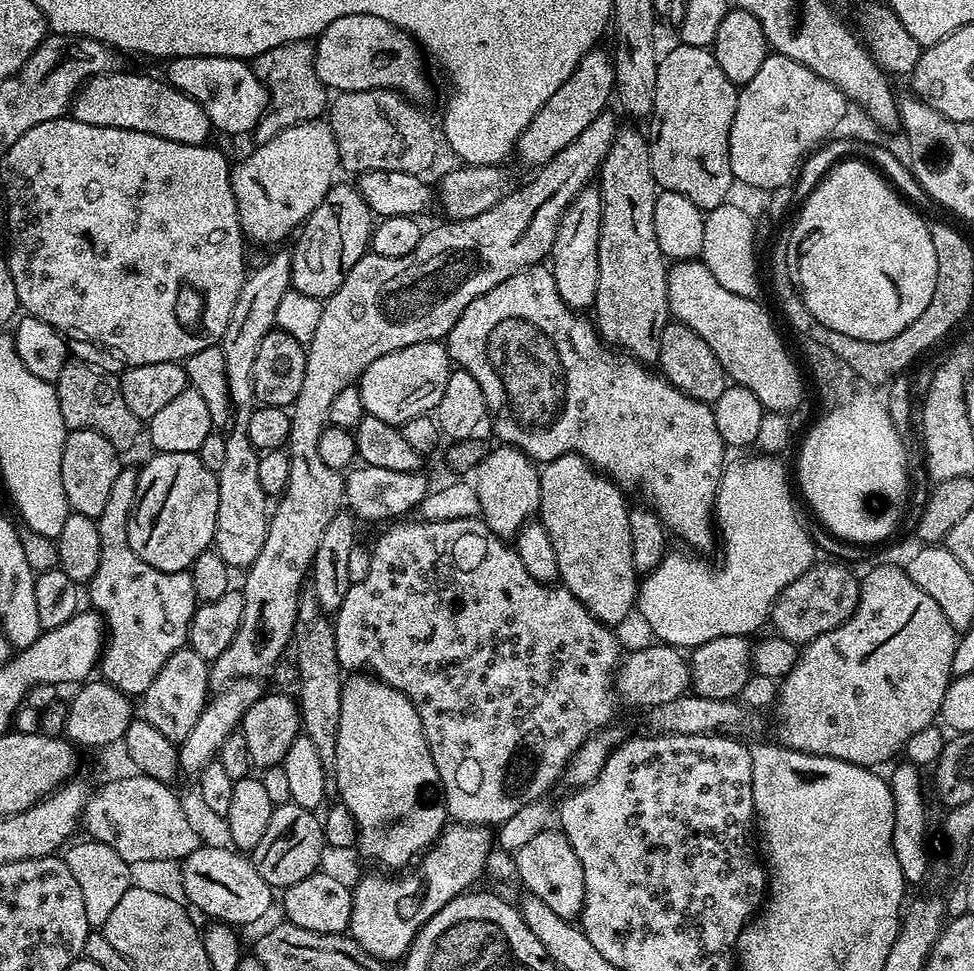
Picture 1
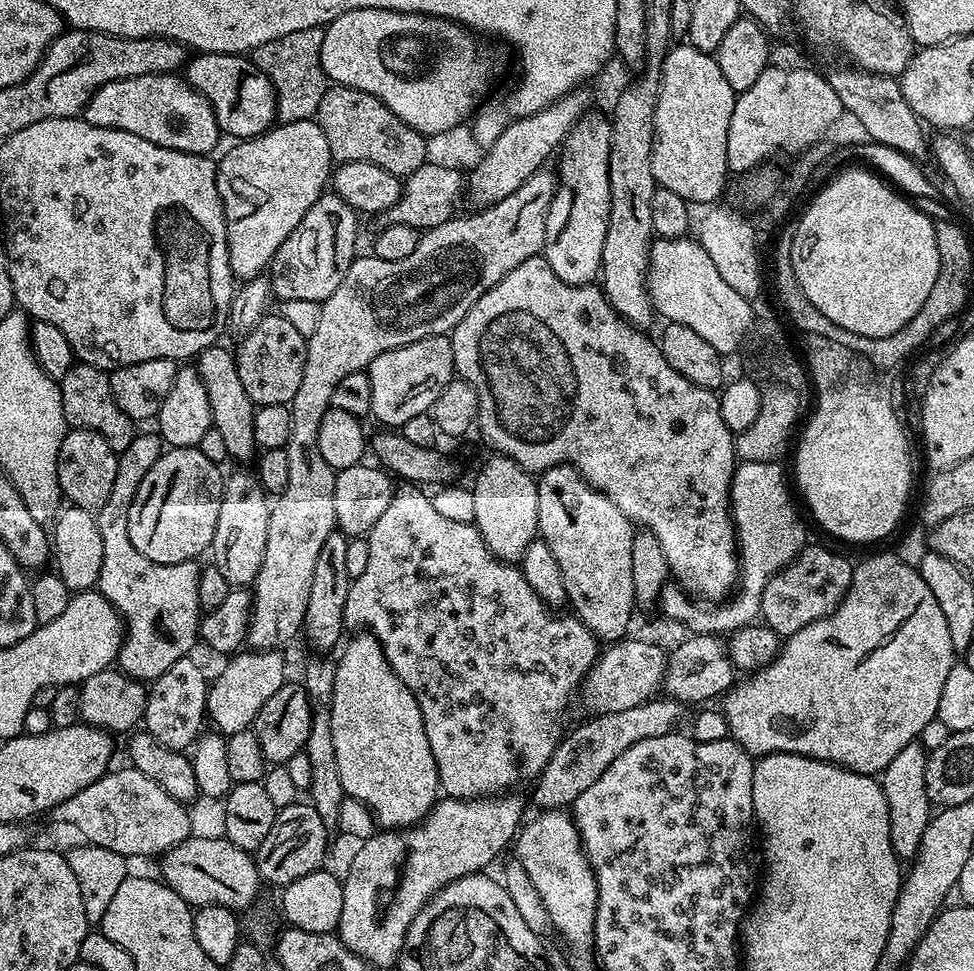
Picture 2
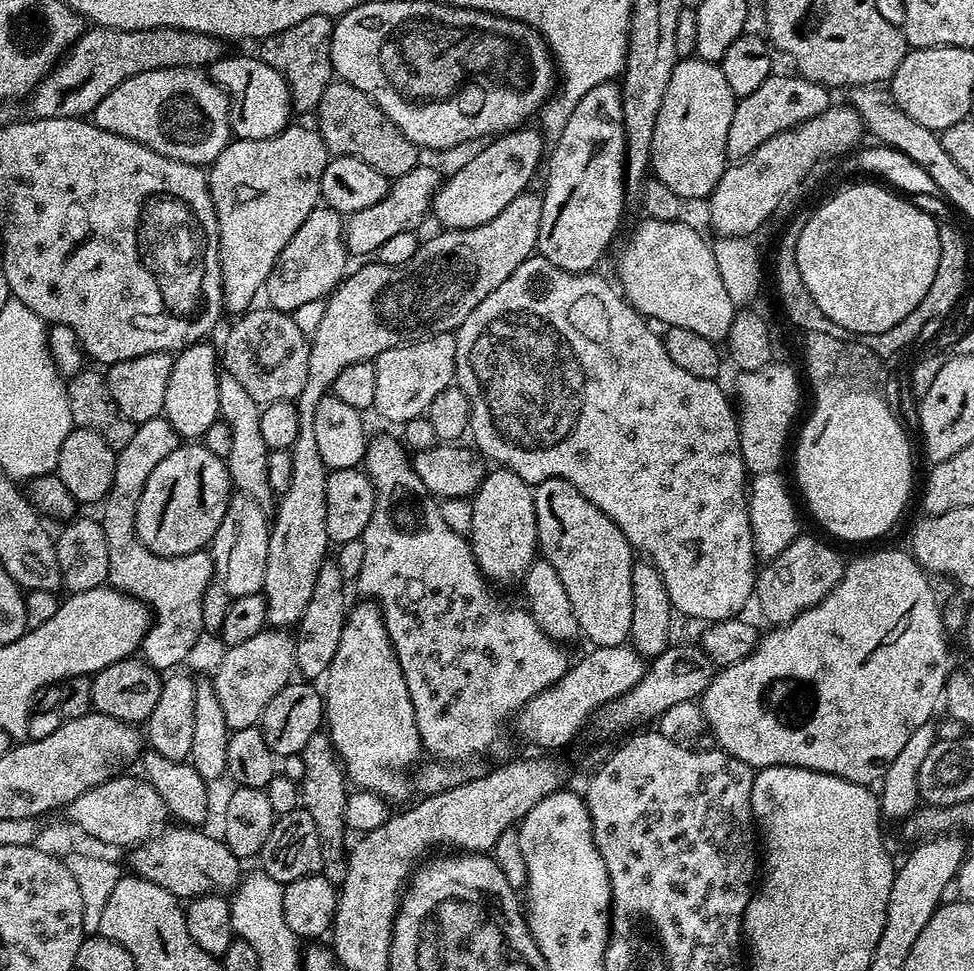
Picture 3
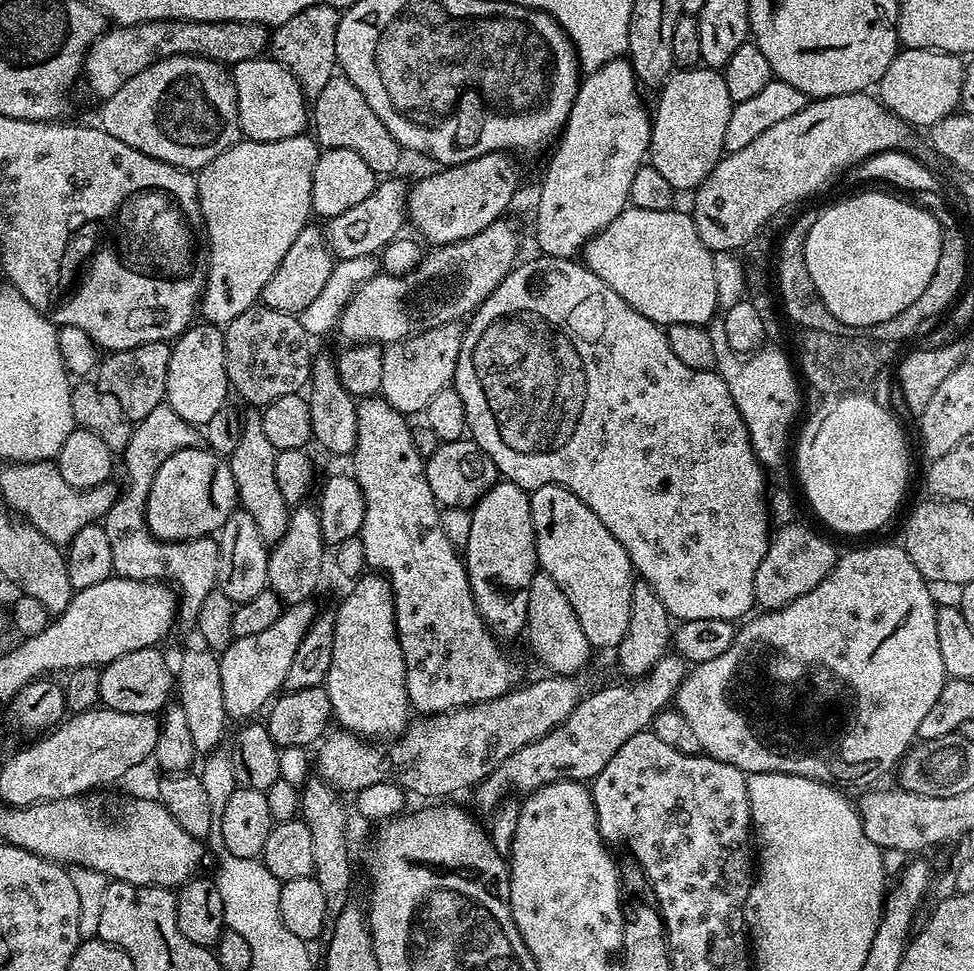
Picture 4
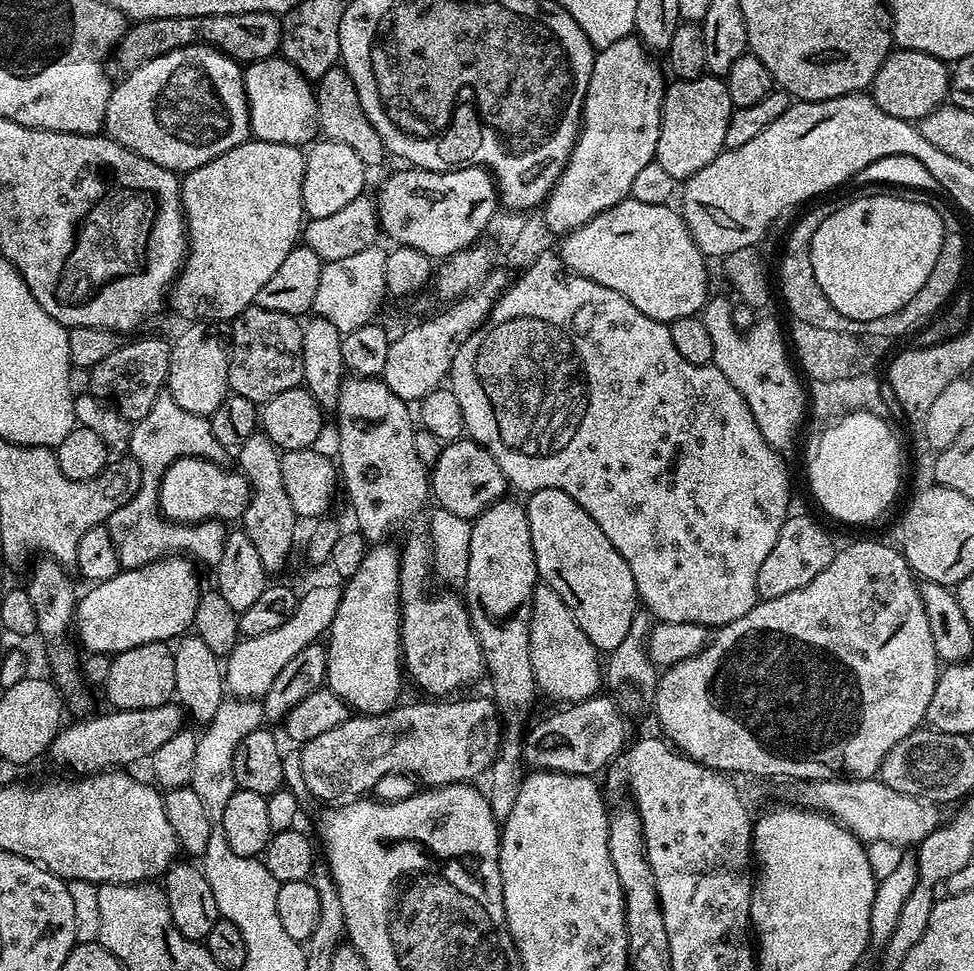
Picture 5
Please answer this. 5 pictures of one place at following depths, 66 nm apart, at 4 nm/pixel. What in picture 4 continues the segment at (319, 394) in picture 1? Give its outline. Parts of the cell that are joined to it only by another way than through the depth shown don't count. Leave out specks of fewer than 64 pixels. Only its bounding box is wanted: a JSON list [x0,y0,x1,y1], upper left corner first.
[268,219,520,605]

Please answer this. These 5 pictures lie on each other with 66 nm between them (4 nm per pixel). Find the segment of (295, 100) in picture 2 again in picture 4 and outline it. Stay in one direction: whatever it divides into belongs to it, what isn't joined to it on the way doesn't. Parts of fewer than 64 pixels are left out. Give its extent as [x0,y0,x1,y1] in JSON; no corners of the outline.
[267,6,341,98]

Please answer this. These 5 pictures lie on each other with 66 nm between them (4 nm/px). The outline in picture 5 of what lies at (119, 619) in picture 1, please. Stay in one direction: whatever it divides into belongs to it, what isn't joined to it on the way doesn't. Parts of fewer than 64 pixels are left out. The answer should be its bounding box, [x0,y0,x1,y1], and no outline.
[104,390,227,568]

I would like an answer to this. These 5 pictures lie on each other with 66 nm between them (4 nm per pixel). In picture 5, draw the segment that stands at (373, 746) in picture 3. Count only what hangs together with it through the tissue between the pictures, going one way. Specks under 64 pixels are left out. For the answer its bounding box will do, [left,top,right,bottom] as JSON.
[326,542,401,716]

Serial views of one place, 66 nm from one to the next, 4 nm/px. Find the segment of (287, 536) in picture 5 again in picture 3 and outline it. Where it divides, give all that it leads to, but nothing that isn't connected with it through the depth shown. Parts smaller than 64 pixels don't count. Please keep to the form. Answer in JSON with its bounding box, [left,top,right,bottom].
[218,370,274,510]

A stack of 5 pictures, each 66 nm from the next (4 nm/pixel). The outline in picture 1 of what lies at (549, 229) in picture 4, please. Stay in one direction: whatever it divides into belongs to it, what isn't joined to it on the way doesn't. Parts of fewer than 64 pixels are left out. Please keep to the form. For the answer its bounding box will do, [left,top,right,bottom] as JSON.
[550,186,602,310]

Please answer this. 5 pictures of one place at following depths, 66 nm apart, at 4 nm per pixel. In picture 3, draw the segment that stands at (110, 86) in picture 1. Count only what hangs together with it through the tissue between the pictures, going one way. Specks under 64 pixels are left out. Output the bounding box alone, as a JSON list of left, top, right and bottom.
[94,68,233,166]

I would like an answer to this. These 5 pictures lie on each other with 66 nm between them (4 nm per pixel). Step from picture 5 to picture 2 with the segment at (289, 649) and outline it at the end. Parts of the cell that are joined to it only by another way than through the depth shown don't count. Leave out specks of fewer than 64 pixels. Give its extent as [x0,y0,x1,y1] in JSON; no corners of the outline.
[207,650,286,737]

